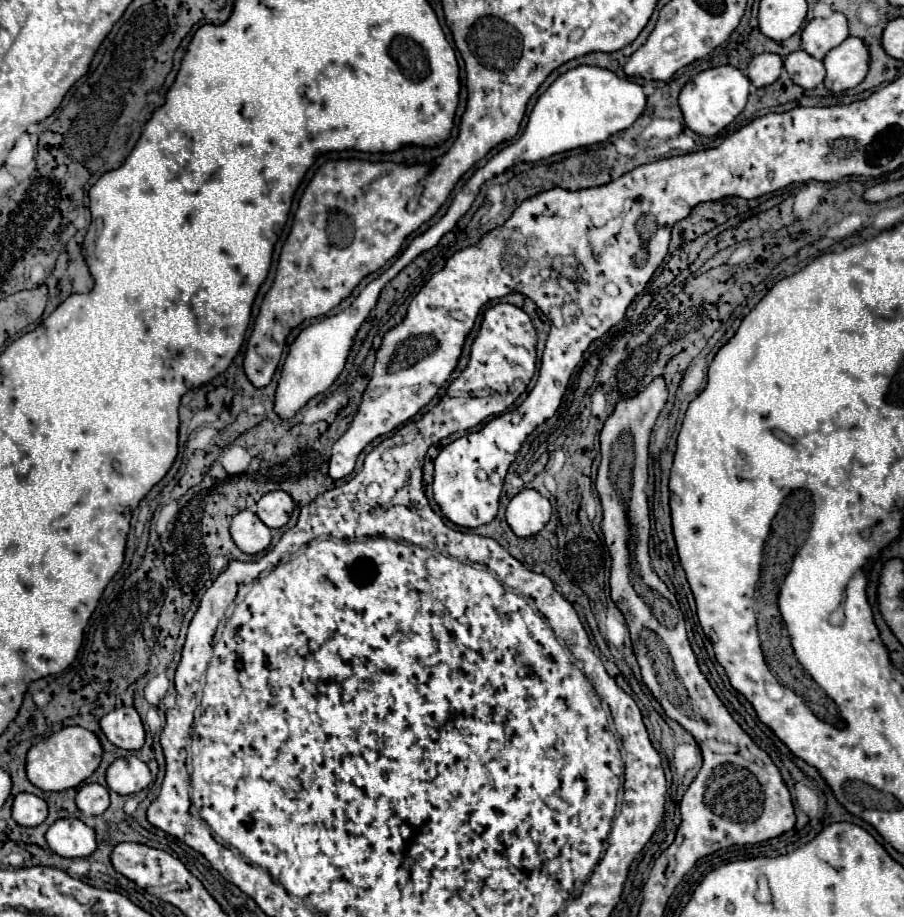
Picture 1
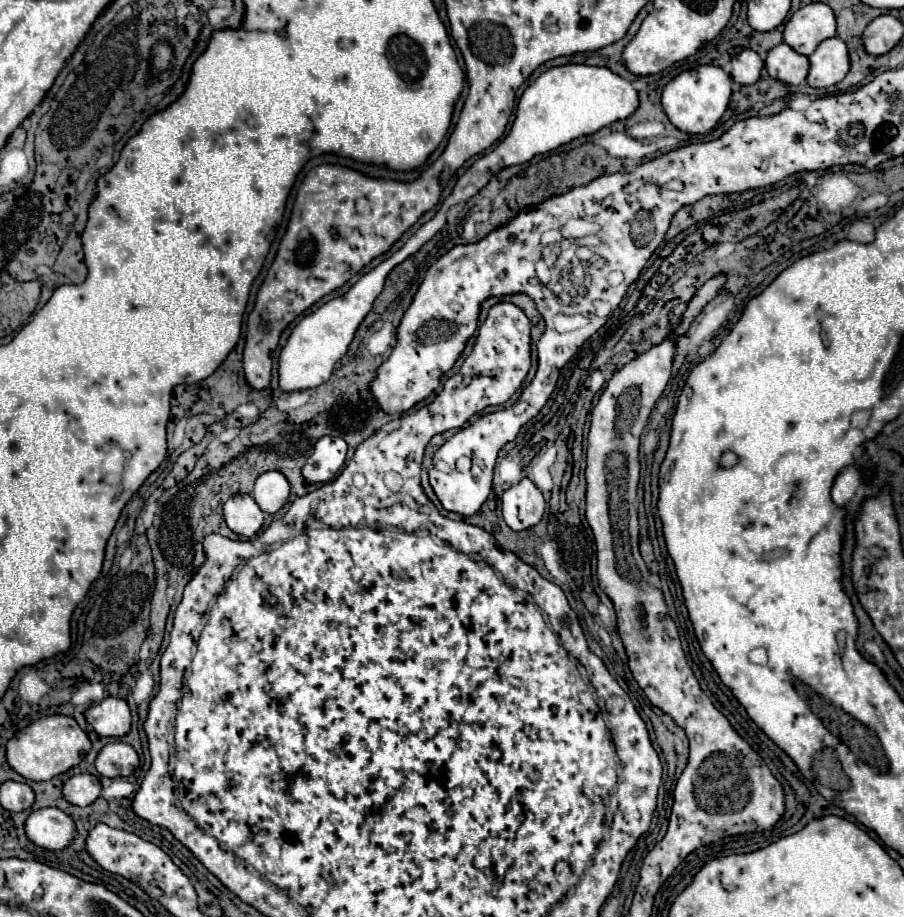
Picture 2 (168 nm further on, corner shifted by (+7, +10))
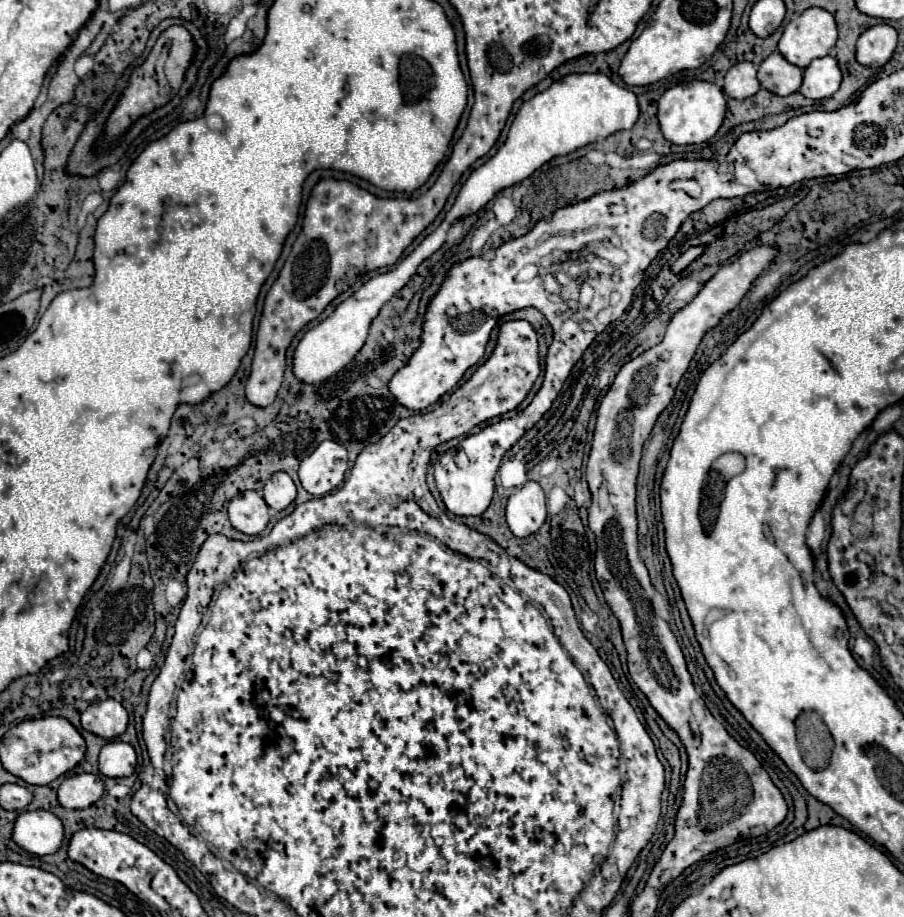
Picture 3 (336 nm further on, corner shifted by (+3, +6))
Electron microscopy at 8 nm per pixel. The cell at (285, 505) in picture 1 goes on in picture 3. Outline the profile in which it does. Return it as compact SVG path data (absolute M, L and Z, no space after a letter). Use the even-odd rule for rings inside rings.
M274 473L264 485L264 501L274 511L286 509L296 497L296 485L288 473Z

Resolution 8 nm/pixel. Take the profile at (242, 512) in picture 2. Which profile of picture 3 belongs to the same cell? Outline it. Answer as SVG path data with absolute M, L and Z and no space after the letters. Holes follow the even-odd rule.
M244 491L228 505L230 523L246 535L260 535L268 525L268 505L256 491Z

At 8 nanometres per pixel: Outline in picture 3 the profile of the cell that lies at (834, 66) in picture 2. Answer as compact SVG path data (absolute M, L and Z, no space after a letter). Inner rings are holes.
M832 55L814 59L806 71L802 81L802 95L808 99L824 99L838 91L842 81L842 71L838 65L838 59Z

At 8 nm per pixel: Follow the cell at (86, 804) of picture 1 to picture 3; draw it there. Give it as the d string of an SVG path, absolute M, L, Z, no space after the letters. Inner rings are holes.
M70 775L58 787L58 801L66 809L86 809L104 793L104 783L98 775Z

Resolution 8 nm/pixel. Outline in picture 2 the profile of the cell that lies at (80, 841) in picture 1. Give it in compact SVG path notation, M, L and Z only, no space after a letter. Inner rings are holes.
M44 807L30 813L24 823L24 831L34 845L56 851L64 849L74 839L76 827L70 815L66 815L58 807Z

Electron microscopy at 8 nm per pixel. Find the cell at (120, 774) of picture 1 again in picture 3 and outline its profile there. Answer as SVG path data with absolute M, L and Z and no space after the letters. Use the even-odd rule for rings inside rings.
M110 741L100 751L100 773L106 777L130 777L138 765L132 745L122 741Z

